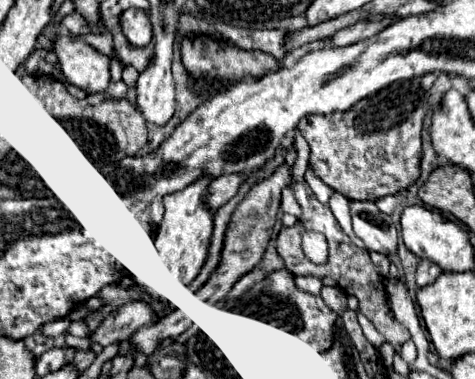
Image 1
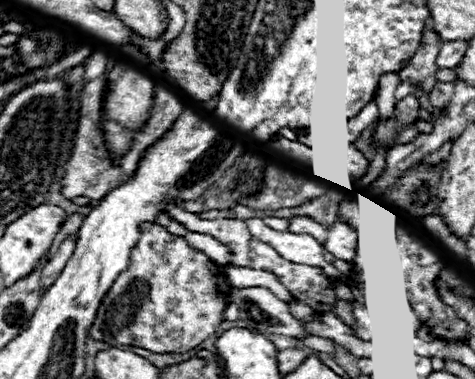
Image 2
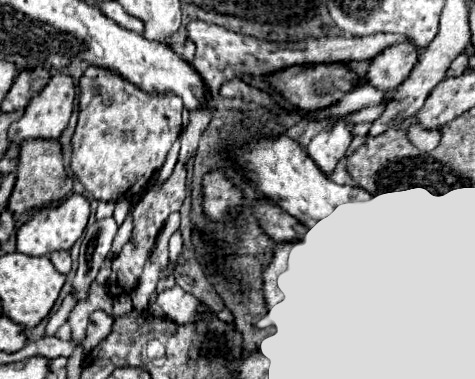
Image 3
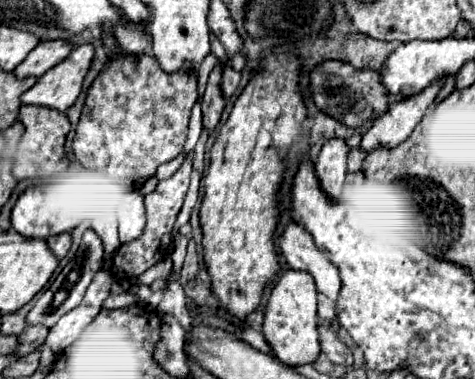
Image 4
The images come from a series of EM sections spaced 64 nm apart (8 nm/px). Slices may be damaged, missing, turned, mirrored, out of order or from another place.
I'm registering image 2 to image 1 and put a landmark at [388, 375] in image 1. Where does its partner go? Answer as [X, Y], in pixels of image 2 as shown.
[441, 335]

